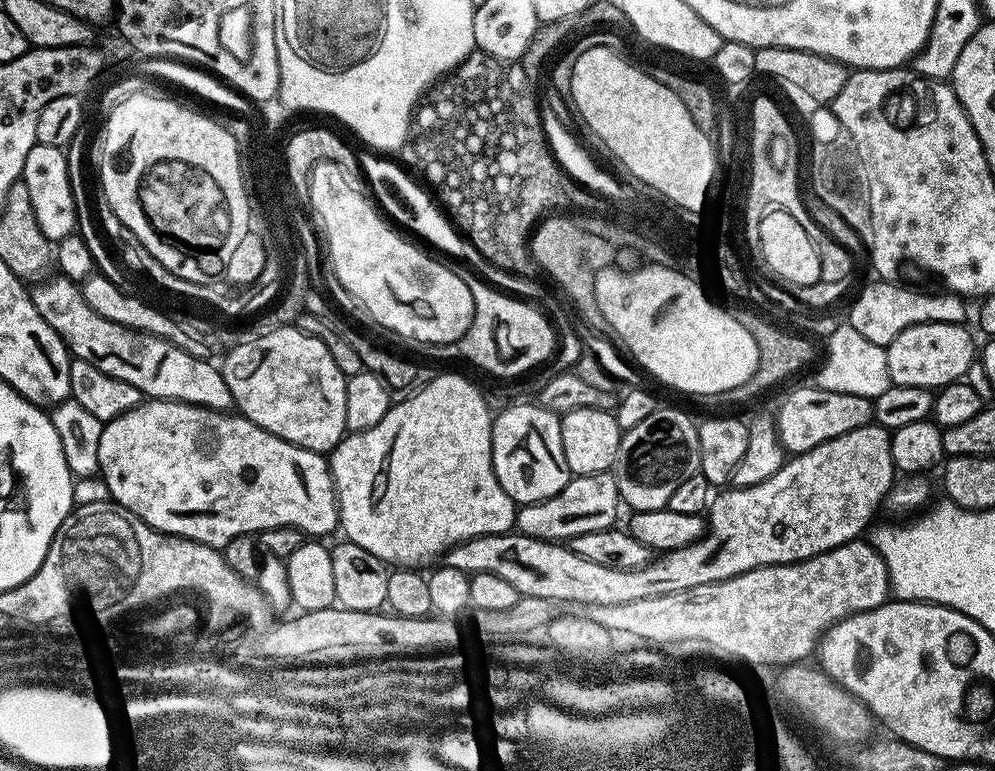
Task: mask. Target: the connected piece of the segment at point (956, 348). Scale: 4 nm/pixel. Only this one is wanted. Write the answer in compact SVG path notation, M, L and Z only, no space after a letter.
M934 322L915 324L902 330L902 334L898 334L898 338L885 347L886 366L890 370L892 384L939 390L947 384L963 381L978 356L978 344L976 348L966 329L964 324Z

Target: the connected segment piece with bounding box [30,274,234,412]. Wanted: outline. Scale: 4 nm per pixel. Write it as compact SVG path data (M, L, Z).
M59 274L53 276L53 280L48 278L37 283L30 295L38 314L59 334L75 359L98 366L98 370L110 374L110 378L122 378L122 382L138 386L144 398L197 404L219 412L233 407L230 386L226 386L223 371L217 365L215 368L211 359L194 358L194 354L186 354L186 350L174 346L174 342L102 318L102 314L90 310L81 285Z

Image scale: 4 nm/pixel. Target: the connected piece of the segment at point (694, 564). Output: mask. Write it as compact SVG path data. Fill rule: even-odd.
M873 422L858 430L850 430L850 434L830 438L814 446L814 450L785 459L784 465L766 482L745 488L725 487L721 491L725 492L720 497L717 495L707 509L706 531L700 539L690 546L657 555L641 568L614 570L610 566L598 566L598 562L578 558L578 554L574 554L563 543L530 538L515 530L493 536L476 536L473 540L456 544L446 553L446 564L469 574L498 574L498 578L510 582L510 586L514 586L521 596L550 598L581 606L634 602L637 598L654 598L658 594L670 594L690 586L729 580L743 572L771 564L796 564L865 535L866 529L877 519L876 511L887 501L898 476L890 454L891 441L892 432Z

